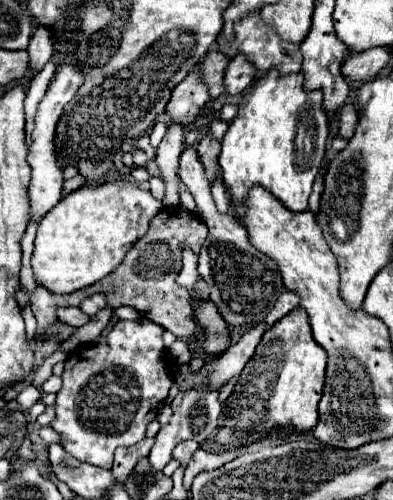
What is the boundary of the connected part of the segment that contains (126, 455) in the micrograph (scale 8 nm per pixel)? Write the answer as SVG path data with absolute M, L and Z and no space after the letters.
M144 438L142 442L134 444L134 446L128 446L128 448L118 448L116 450L116 458L114 458L114 466L112 466L112 474L114 478L118 478L118 482L126 482L130 470L134 468L134 464L140 460L140 458L146 458L150 448L154 444L154 438Z

